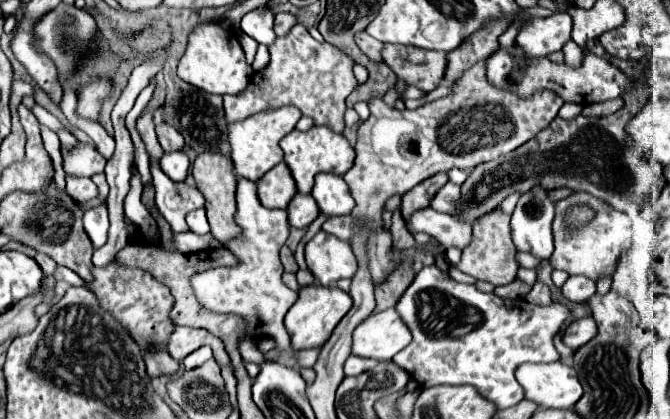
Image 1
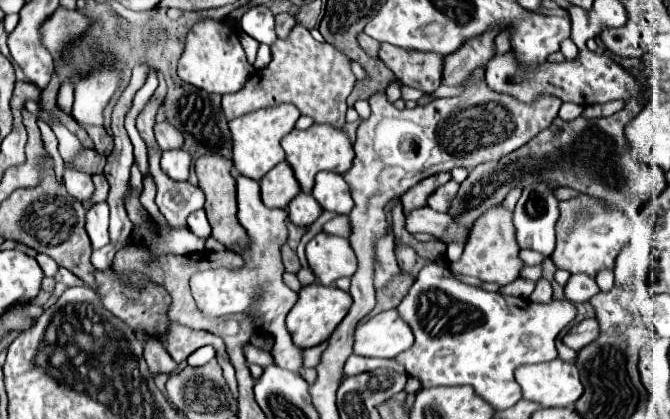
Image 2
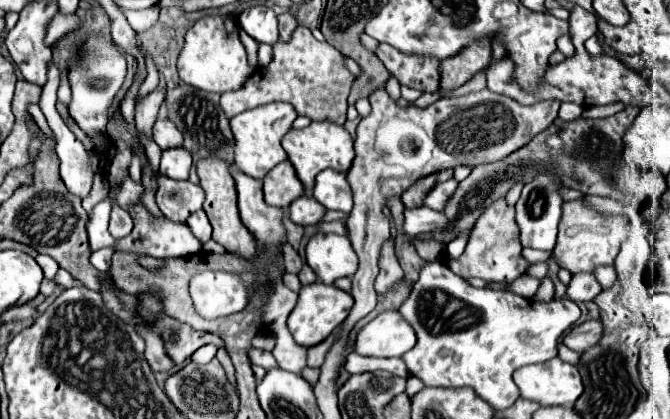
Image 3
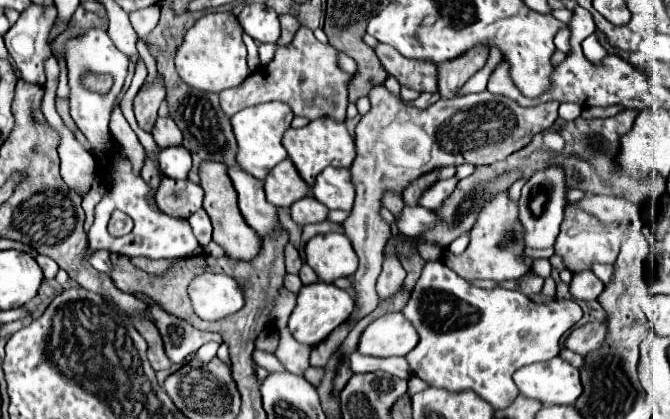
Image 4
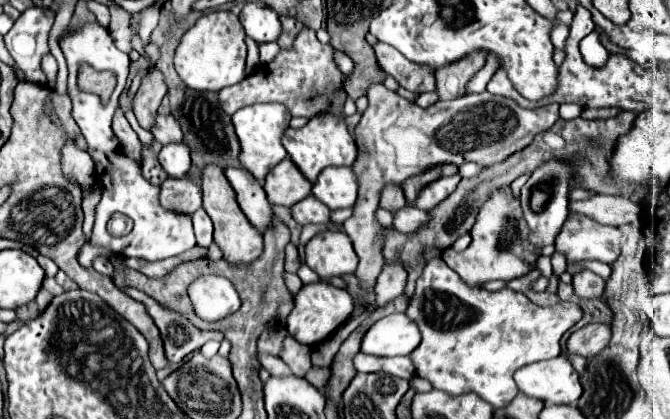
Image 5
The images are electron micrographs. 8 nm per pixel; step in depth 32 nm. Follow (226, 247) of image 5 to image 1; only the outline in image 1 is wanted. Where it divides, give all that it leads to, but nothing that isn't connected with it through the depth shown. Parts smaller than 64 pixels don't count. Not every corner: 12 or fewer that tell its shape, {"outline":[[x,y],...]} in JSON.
{"outline":[[202,152],[192,164],[218,242],[240,234],[234,222],[232,160]]}

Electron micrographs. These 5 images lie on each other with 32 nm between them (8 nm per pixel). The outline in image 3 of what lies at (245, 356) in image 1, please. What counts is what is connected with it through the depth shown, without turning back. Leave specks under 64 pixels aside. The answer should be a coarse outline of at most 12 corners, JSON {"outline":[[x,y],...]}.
{"outline":[[250,348],[250,362],[262,368],[276,368],[276,360],[266,350]]}

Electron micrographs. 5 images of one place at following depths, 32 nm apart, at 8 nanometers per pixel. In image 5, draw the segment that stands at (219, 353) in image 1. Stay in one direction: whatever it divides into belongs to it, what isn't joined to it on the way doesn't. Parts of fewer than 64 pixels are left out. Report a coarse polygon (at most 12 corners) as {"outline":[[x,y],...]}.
{"outline":[[124,290],[144,302],[160,330],[166,358],[180,362],[220,332],[198,330],[188,318],[150,296]]}

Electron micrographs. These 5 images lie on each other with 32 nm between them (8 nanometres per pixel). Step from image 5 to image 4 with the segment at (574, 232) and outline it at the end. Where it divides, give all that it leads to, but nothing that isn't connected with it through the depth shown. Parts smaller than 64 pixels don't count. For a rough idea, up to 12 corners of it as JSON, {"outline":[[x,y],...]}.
{"outline":[[566,204],[554,252],[570,272],[614,264],[624,230]]}

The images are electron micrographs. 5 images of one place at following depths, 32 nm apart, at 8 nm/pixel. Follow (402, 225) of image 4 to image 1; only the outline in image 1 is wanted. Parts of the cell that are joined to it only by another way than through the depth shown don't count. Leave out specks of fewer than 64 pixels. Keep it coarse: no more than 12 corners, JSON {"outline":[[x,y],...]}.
{"outline":[[432,208],[410,218],[410,232],[430,234],[446,250],[472,242],[472,224]]}

